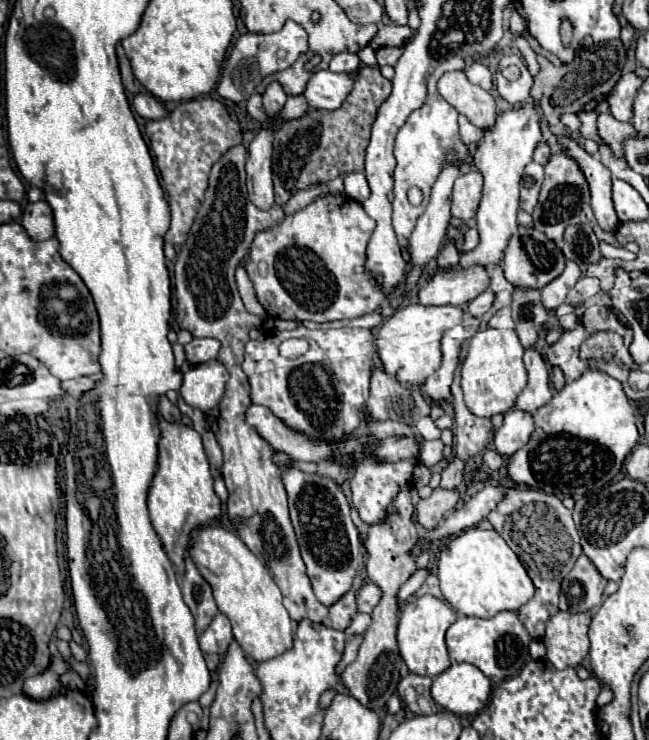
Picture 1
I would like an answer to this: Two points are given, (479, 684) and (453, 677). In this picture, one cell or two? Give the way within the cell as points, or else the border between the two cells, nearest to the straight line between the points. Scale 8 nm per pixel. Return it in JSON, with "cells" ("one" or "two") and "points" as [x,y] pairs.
{"cells":"one","points":[[479,680],[461,669]]}

